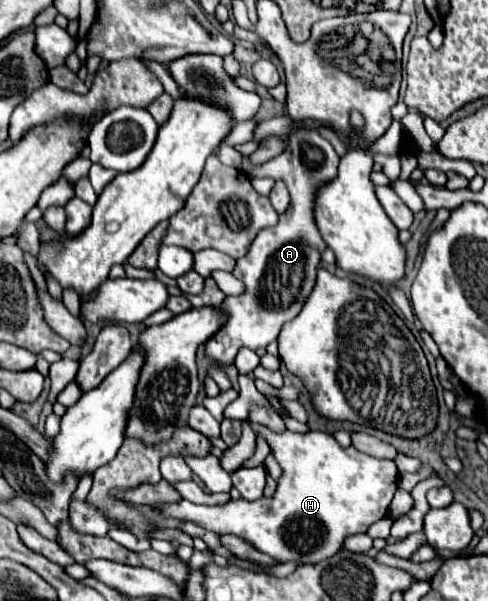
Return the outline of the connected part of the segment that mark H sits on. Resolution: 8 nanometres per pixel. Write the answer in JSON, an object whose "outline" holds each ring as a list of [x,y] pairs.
{"outline":[[[250,422],[250,426],[266,436],[282,468],[272,498],[254,502],[238,498],[222,506],[202,506],[180,500],[174,504],[154,504],[154,508],[160,510],[164,518],[194,522],[216,534],[234,534],[278,564],[298,562],[300,566],[328,560],[344,548],[344,538],[364,534],[374,522],[386,518],[398,488],[398,468],[392,460],[378,460],[354,446],[342,448],[336,438],[326,432],[294,434],[286,430],[276,434],[262,424]]]}

